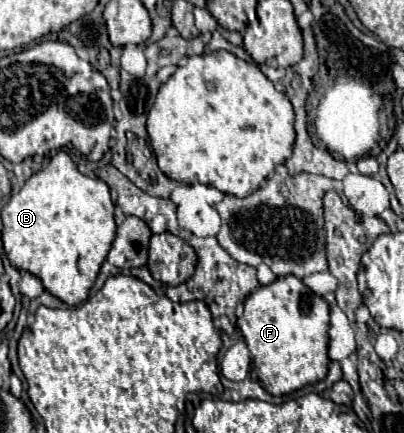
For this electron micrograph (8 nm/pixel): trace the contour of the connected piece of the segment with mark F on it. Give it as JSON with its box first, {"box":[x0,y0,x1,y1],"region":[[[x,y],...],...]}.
{"box":[236,277,330,395],"region":[[[278,277],[274,283],[252,291],[236,325],[250,349],[258,379],[268,393],[288,395],[326,377],[330,361],[328,303],[314,295],[298,277]]]}

